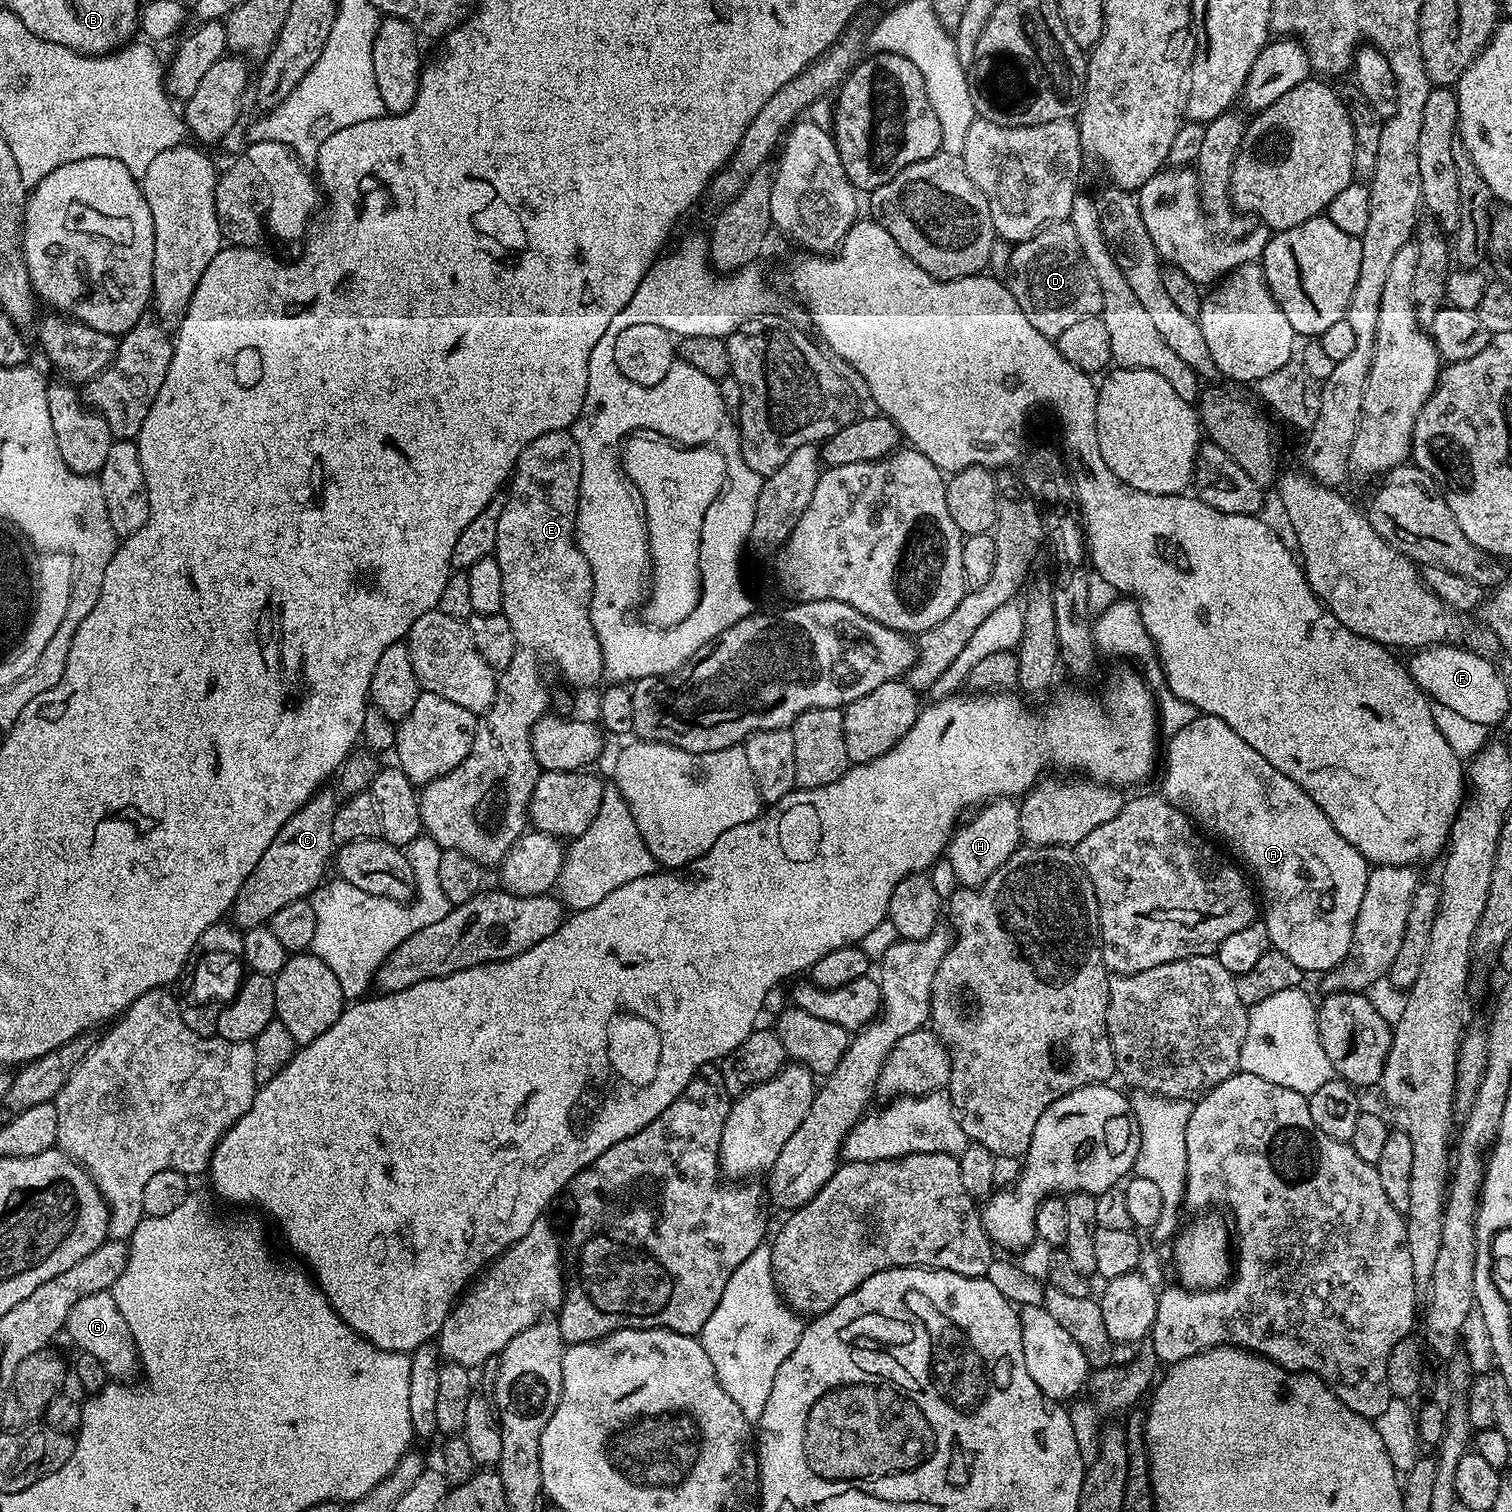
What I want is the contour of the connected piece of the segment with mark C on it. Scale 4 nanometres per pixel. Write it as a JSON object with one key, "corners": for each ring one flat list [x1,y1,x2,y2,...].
{"corners":[[328,791,315,792,288,819,286,826,278,830,274,842,266,846,266,854,258,858,258,866,252,868,250,878,242,882,242,890,238,890,230,909,237,929,268,924,272,916,282,910,282,906,311,897,312,891,320,887,325,879,324,871,330,868,334,860,334,814,338,807,338,796,335,791]]}

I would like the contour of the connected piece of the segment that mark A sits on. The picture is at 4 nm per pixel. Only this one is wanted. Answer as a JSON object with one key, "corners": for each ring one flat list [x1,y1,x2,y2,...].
{"corners":[[1197,714,1194,722,1190,722,1190,726,1182,726,1182,730,1178,730,1178,734,1170,737,1166,744,1166,752,1167,748,1168,757,1165,760,1163,757,1162,760,1164,781,1161,782,1159,791,1165,800,1170,801,1178,811,1186,813,1189,820,1199,825,1209,837,1217,836,1217,838,1212,838,1219,841,1221,845,1229,844,1232,848,1240,847,1240,856,1248,863,1247,871,1249,873,1252,871,1256,875,1256,880,1260,883,1261,890,1264,891,1262,919,1268,931,1269,945,1275,951,1286,954,1286,958,1290,958,1290,962,1294,962,1294,966,1298,966,1301,973,1323,974,1337,968,1343,960,1348,959,1353,951,1354,922,1358,918,1358,906,1362,906,1362,894,1366,894,1366,882,1370,871,1368,861,1362,854,1358,854,1358,850,1354,850,1354,846,1350,846,1350,842,1346,842,1346,838,1342,838,1342,834,1338,834,1338,830,1334,830,1330,818,1326,818,1326,814,1322,814,1322,810,1312,801,1310,794,1306,794,1298,785,1290,782,1290,778,1286,778,1286,774,1274,770,1274,766,1270,766,1270,762,1266,762,1266,758,1262,758,1262,754,1258,754,1258,750,1254,750,1254,746,1250,746,1250,742,1242,742,1242,738,1238,738,1238,734,1234,734,1234,730,1230,730,1230,726,1226,726,1226,722,1222,718]]}

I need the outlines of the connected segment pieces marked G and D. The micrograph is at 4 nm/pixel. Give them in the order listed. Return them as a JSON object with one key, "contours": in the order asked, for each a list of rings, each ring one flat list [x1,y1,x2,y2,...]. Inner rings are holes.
{"contours":[[[111,1291,95,1292,84,1296,68,1315,66,1336,77,1344,77,1349,86,1354,94,1354,98,1362,107,1370,109,1377,116,1382,124,1382,127,1376,137,1375,140,1355,136,1352,134,1334,130,1334,130,1326,126,1326,126,1318,122,1318,122,1310,118,1310,118,1302,114,1302]],[[1067,222,1050,224,1030,239,1019,241,1012,249,1006,283,1018,306,1022,306,1022,314,1030,318,1030,326,1053,338,1060,336,1062,330,1074,326,1074,322,1082,322,1082,318,1100,316,1102,313,1102,290,1098,290,1098,282,1082,254,1082,246,1078,246,1078,234,1074,234,1074,226]]]}

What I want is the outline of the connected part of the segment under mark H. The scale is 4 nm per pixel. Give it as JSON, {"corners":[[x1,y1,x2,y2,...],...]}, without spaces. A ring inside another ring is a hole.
{"corners":[[1015,799,990,800,972,815,955,829,946,849,946,858,954,869,956,883,962,888,977,888,985,884,1022,844,1020,806],[976,814,977,816,972,816]]}

